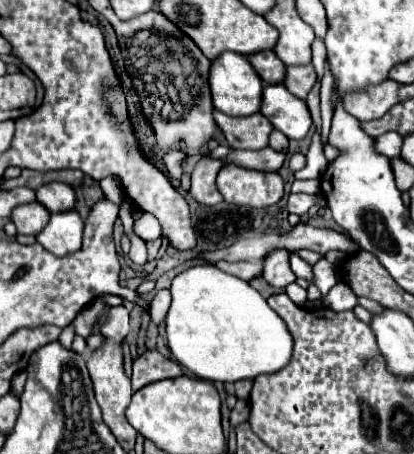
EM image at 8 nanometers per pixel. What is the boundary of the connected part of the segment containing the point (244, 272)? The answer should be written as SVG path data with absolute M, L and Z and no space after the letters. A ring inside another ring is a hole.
M224 260L218 261L215 264L220 270L227 272L227 274L233 274L237 278L243 278L243 280L251 280L255 276L261 274L263 266L259 260L241 261L241 262L227 262Z

